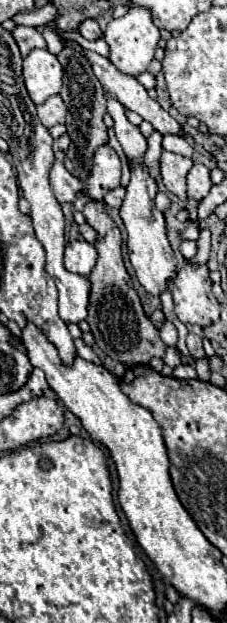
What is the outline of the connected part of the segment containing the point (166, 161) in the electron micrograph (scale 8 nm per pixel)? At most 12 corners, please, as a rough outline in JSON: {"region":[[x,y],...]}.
{"region":[[161,153],[163,185],[179,201],[187,201],[185,177],[191,159]]}

